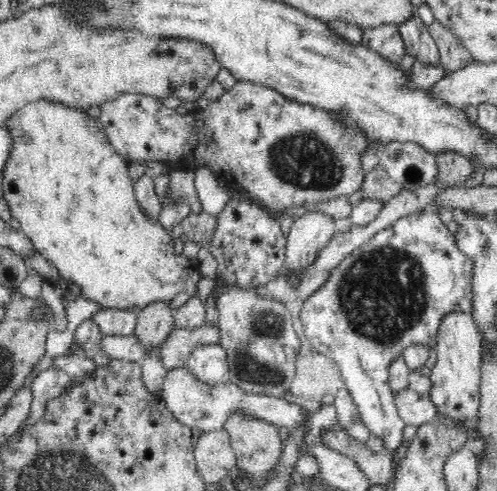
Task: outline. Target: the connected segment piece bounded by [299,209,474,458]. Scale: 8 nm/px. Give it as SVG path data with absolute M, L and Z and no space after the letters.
M429 209L419 211L418 213L408 214L398 218L394 224L376 232L370 240L367 240L362 246L355 249L352 253L345 256L344 260L338 264L328 276L327 281L304 300L303 306L300 309L300 319L304 328L304 338L307 340L308 346L313 348L315 352L320 352L332 358L332 360L339 366L341 378L347 384L347 390L351 394L351 398L358 408L359 416L370 433L382 440L384 443L385 452L398 457L404 444L404 427L405 423L398 415L397 407L395 406L395 393L391 390L389 385L389 366L396 358L403 353L404 348L409 347L410 344L423 344L434 348L436 340L438 340L438 328L442 324L442 320L450 314L450 312L466 312L472 315L472 298L474 298L474 291L472 291L472 268L474 268L474 259L466 255L466 253L458 249L456 244L456 233L450 232L446 225L442 223L438 213L430 212Z

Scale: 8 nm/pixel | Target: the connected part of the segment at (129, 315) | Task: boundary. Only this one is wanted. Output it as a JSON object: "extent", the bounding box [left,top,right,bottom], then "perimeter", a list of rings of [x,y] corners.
{"extent":[91,309,137,336],"perimeter":[[[100,309],[92,314],[91,319],[108,336],[130,336],[133,334],[137,313],[118,309]]]}

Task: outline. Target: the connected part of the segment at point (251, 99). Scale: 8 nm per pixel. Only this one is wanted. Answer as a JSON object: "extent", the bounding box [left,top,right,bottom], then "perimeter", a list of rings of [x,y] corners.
{"extent":[99,81,369,208],"perimeter":[[[236,81],[229,89],[226,89],[218,100],[208,102],[206,109],[198,109],[191,107],[186,114],[178,114],[176,108],[166,108],[162,100],[158,100],[153,96],[140,93],[122,93],[116,100],[111,100],[101,104],[99,120],[105,130],[107,139],[116,149],[116,152],[132,161],[159,161],[165,162],[170,166],[178,166],[185,168],[209,168],[214,174],[222,176],[232,187],[237,189],[246,189],[249,194],[256,197],[260,201],[274,208],[292,208],[293,206],[301,206],[301,204],[316,204],[318,202],[328,203],[337,197],[350,197],[353,193],[360,190],[364,180],[364,170],[362,169],[362,158],[365,151],[369,147],[364,133],[360,131],[360,127],[346,127],[344,123],[340,123],[338,115],[326,109],[320,109],[310,104],[302,104],[279,94],[278,91],[266,85],[258,85],[250,81]]]}

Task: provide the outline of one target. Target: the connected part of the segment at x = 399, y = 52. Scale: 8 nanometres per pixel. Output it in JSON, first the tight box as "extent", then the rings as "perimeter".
{"extent":[360,24,407,64],"perimeter":[[[380,24],[376,28],[364,29],[360,44],[378,53],[390,64],[400,63],[407,55],[403,38],[395,24]]]}

